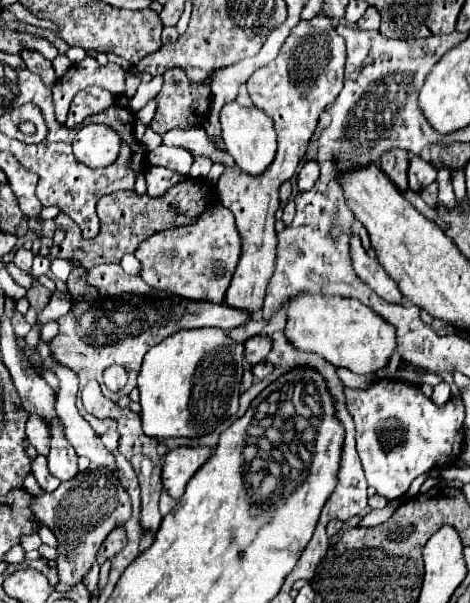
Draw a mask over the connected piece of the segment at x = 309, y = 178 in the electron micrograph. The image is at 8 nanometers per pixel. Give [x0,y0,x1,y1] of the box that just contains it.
[297,160,319,190]

